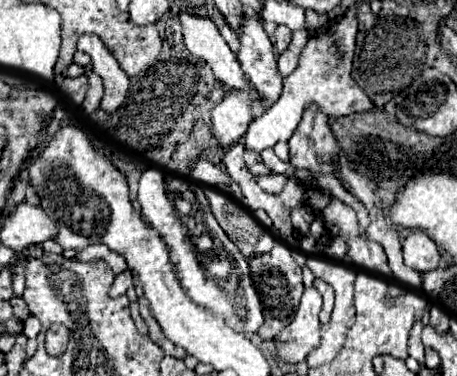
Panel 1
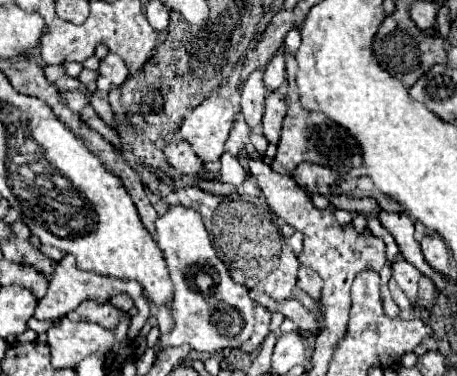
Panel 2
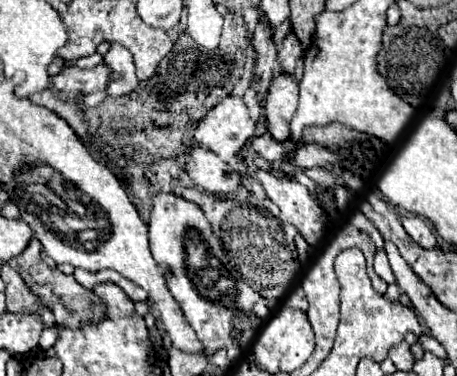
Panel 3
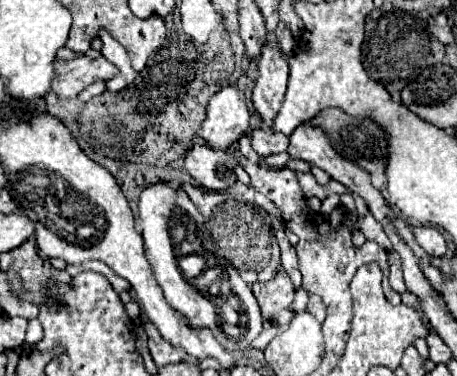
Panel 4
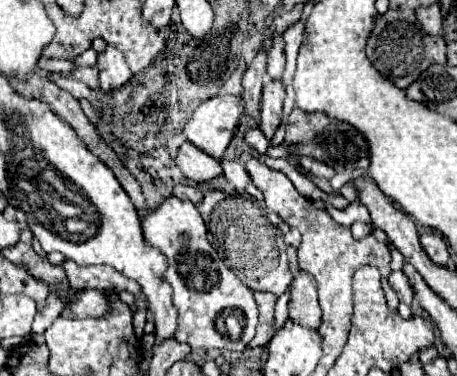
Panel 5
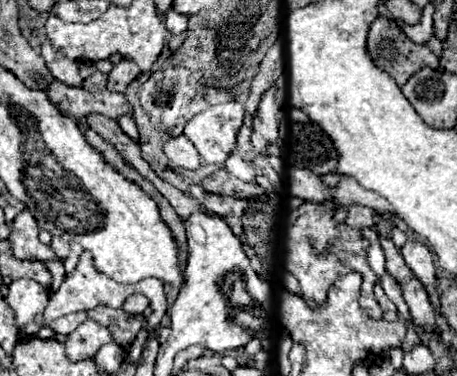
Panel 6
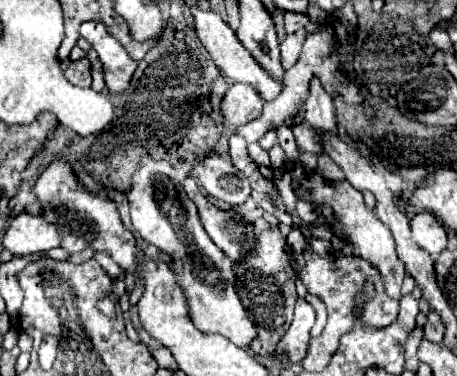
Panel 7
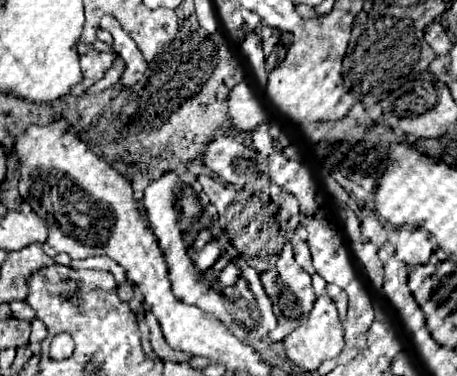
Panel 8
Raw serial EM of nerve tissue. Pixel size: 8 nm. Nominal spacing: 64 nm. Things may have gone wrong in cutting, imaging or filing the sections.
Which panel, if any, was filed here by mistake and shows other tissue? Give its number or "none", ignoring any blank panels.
none

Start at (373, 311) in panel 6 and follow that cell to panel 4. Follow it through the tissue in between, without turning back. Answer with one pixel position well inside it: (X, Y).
(328, 260)

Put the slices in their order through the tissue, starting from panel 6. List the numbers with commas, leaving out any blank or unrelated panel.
6, 2, 5, 3, 4, 8, 1, 7

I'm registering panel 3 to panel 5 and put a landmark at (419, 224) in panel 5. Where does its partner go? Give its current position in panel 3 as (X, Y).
(403, 211)

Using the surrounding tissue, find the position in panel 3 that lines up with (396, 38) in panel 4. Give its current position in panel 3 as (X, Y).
(413, 52)

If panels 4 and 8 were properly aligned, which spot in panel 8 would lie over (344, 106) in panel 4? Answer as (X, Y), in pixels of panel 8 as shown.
(319, 120)

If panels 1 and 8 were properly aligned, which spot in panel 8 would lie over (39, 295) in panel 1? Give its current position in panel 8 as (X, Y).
(41, 301)

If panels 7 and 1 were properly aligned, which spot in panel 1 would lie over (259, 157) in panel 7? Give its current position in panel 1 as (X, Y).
(254, 167)

